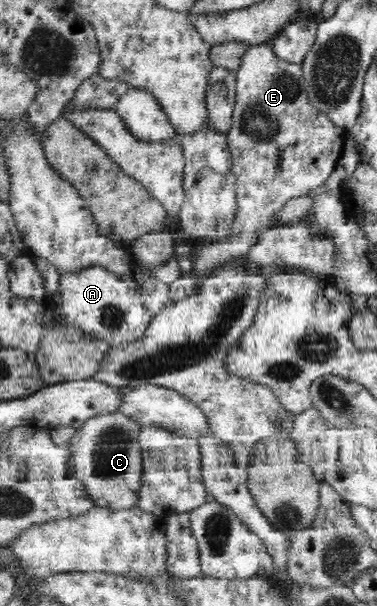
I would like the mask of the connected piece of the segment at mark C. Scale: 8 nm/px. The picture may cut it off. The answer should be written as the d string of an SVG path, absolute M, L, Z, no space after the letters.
M116 411L90 417L71 438L70 451L74 474L86 487L94 505L107 509L130 509L141 499L143 459L140 450L140 425Z

